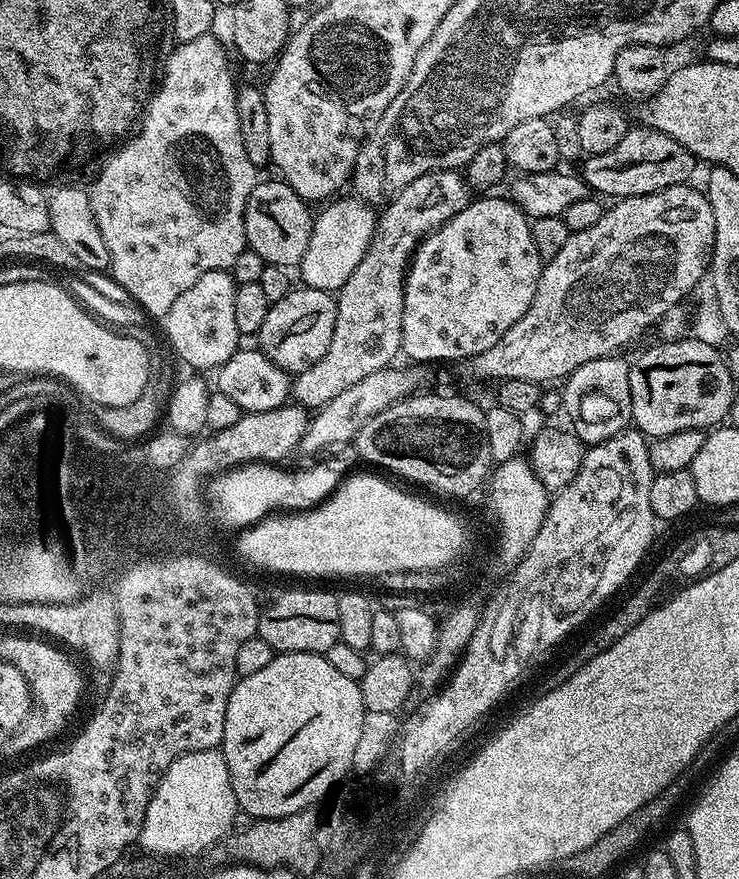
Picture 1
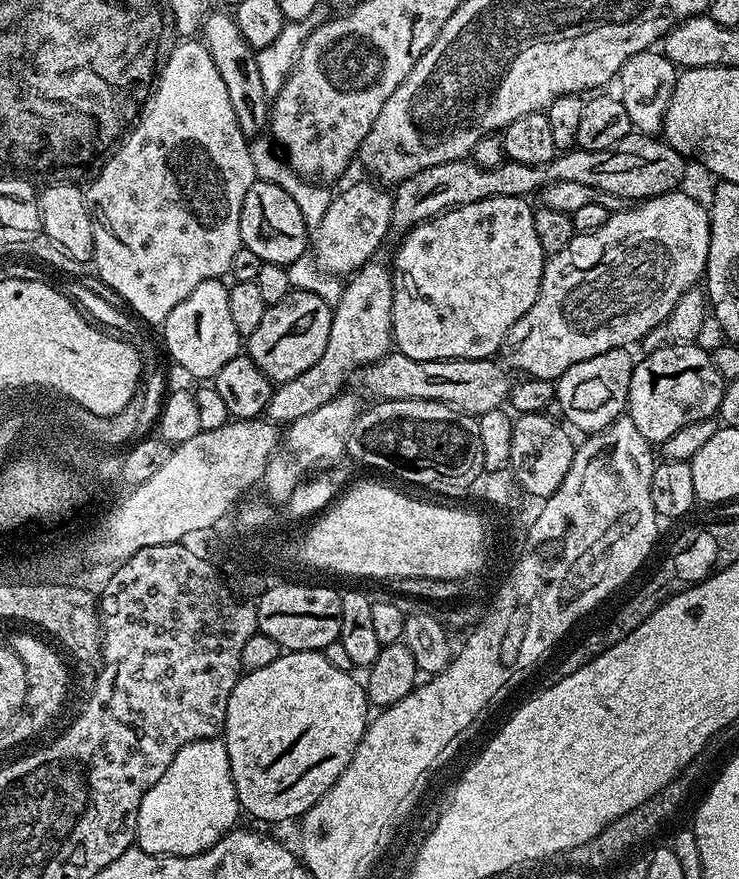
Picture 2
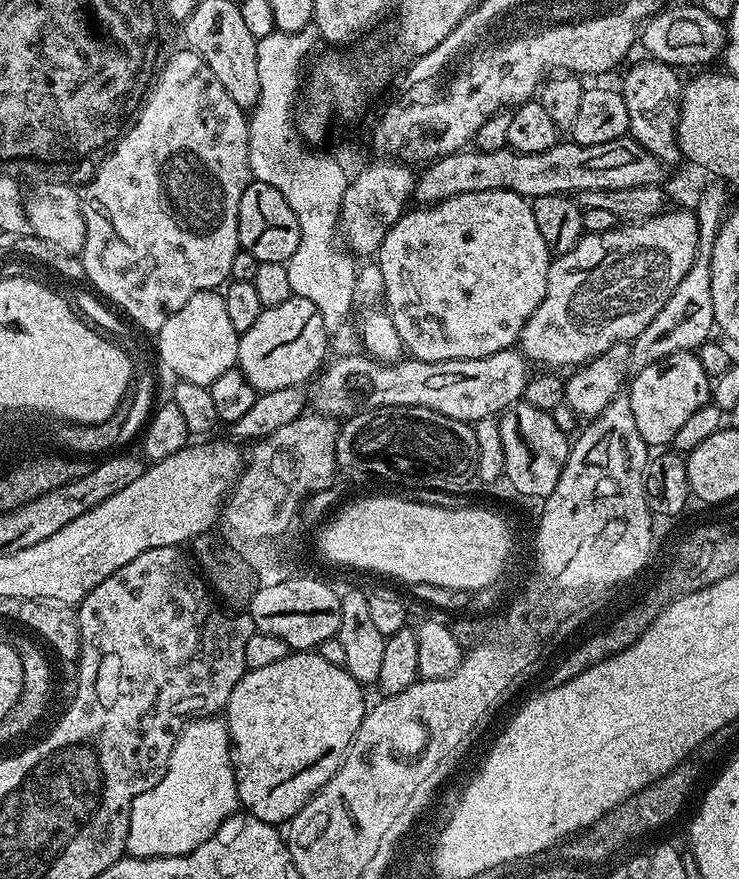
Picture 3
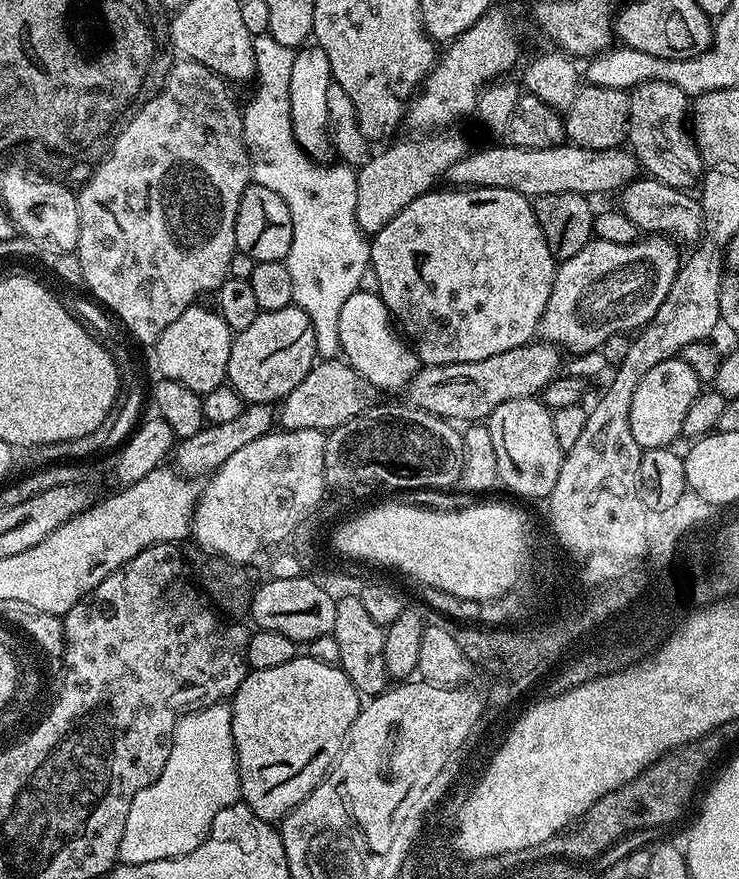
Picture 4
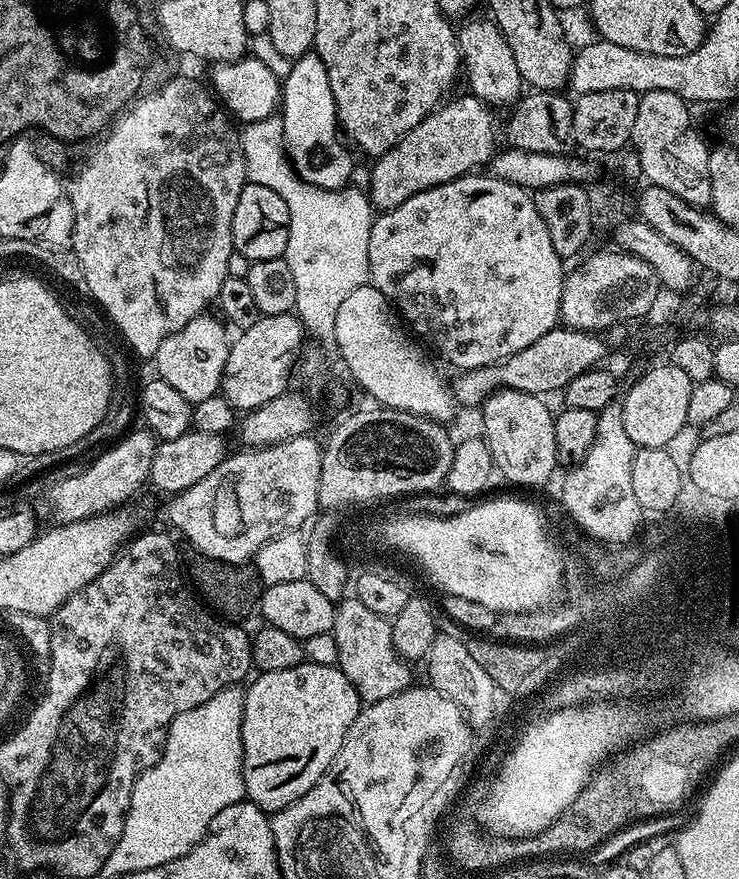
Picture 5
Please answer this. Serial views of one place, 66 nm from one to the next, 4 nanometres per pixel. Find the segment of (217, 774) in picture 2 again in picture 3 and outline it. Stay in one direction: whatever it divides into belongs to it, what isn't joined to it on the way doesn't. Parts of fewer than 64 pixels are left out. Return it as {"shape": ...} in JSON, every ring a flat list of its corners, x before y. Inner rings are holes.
{"shape":[[196,718,185,723,184,731,176,738,170,754,166,774,150,790,138,794,130,810,127,855,130,856,186,856,202,846,206,838,237,811,236,775,232,769,232,746,228,742,228,725,220,718]]}

